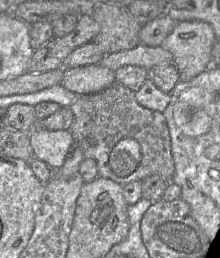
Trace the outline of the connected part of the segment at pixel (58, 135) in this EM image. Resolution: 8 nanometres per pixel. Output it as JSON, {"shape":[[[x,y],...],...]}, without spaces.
{"shape":[[[32,128],[29,131],[29,139],[34,156],[54,171],[64,164],[74,144],[74,137],[70,130]]]}

